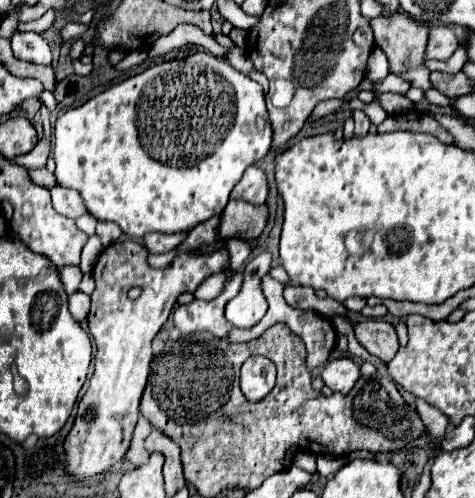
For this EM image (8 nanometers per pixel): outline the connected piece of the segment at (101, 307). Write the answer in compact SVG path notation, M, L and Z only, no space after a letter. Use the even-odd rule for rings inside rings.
M213 216L209 218L205 224L199 224L197 228L187 232L187 238L175 248L177 256L175 260L163 268L151 268L147 262L147 248L143 244L139 244L137 240L125 238L119 240L115 244L111 244L109 248L103 250L103 254L99 256L95 268L93 268L93 278L95 278L95 290L91 294L91 312L87 316L89 322L89 334L95 340L95 366L93 366L93 376L89 378L89 386L87 392L83 394L83 398L79 400L77 406L77 416L73 422L71 432L65 438L65 470L69 474L73 474L77 480L85 480L85 482L93 482L93 478L101 476L103 472L111 470L111 466L121 460L129 448L131 442L131 434L133 428L137 424L139 418L139 400L141 394L145 390L147 384L147 376L151 372L151 360L153 360L153 350L151 350L151 342L157 336L157 332L163 328L163 324L169 318L169 312L173 308L173 304L177 302L177 298L183 292L193 292L201 286L201 282L205 278L209 278L211 274L221 272L227 264L229 264L229 250L227 250L227 240L229 238L221 238L219 236L219 226L221 226L221 216ZM219 244L217 250L213 250L211 254L197 254L199 248L203 246L215 246ZM131 288L141 288L141 296L137 300L129 300L127 292Z

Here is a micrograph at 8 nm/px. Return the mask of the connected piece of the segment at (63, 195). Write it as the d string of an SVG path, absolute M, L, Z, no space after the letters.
M53 186L51 188L51 198L53 198L53 206L59 214L67 216L67 218L79 218L83 214L87 214L87 208L81 200L79 192L73 192L71 188L61 188L61 186Z

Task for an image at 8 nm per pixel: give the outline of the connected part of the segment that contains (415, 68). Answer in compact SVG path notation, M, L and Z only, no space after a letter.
M377 16L371 20L371 28L373 28L373 36L379 48L385 50L391 70L405 78L411 86L421 88L421 90L429 90L431 88L431 80L429 80L429 70L423 66L423 52L425 52L425 44L427 44L427 28L423 24L419 24L413 18L407 16Z

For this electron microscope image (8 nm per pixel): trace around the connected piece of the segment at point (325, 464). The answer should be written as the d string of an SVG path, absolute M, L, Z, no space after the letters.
M319 456L317 458L317 470L321 472L321 476L333 476L343 464L347 462L347 458L343 456Z

